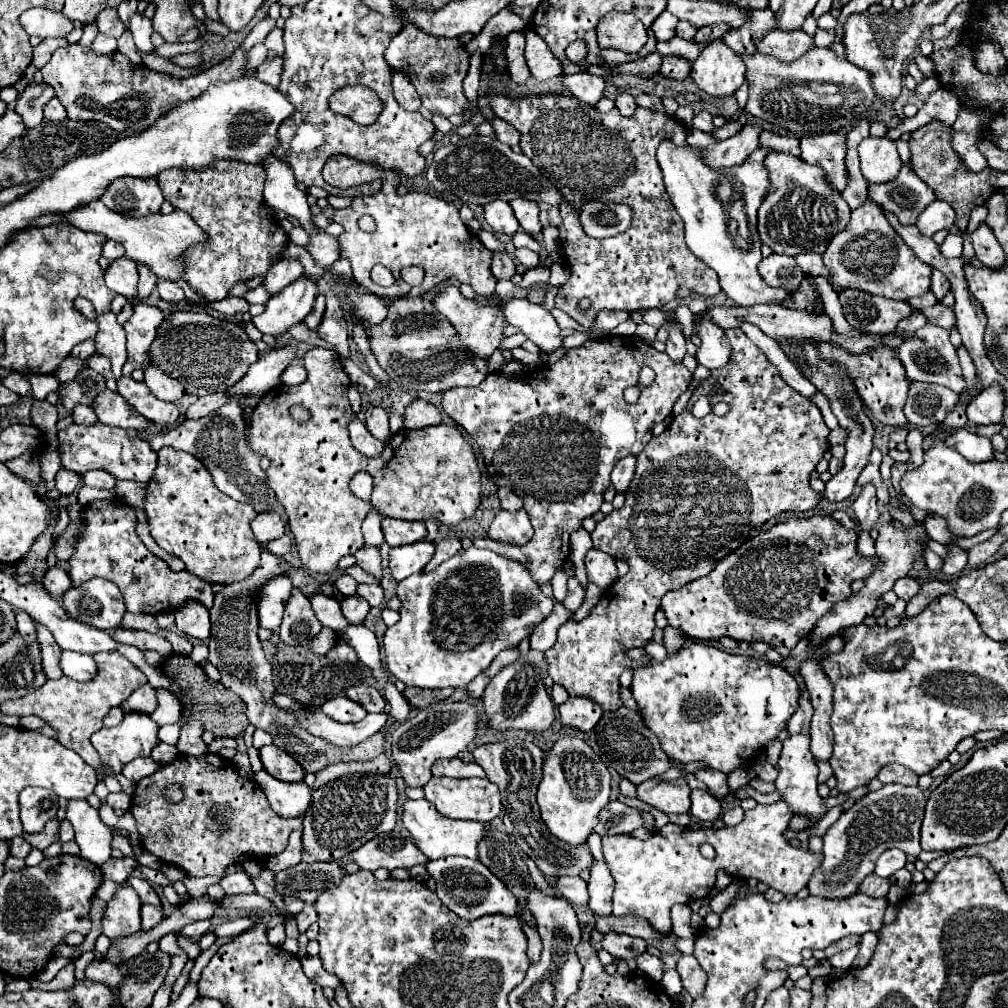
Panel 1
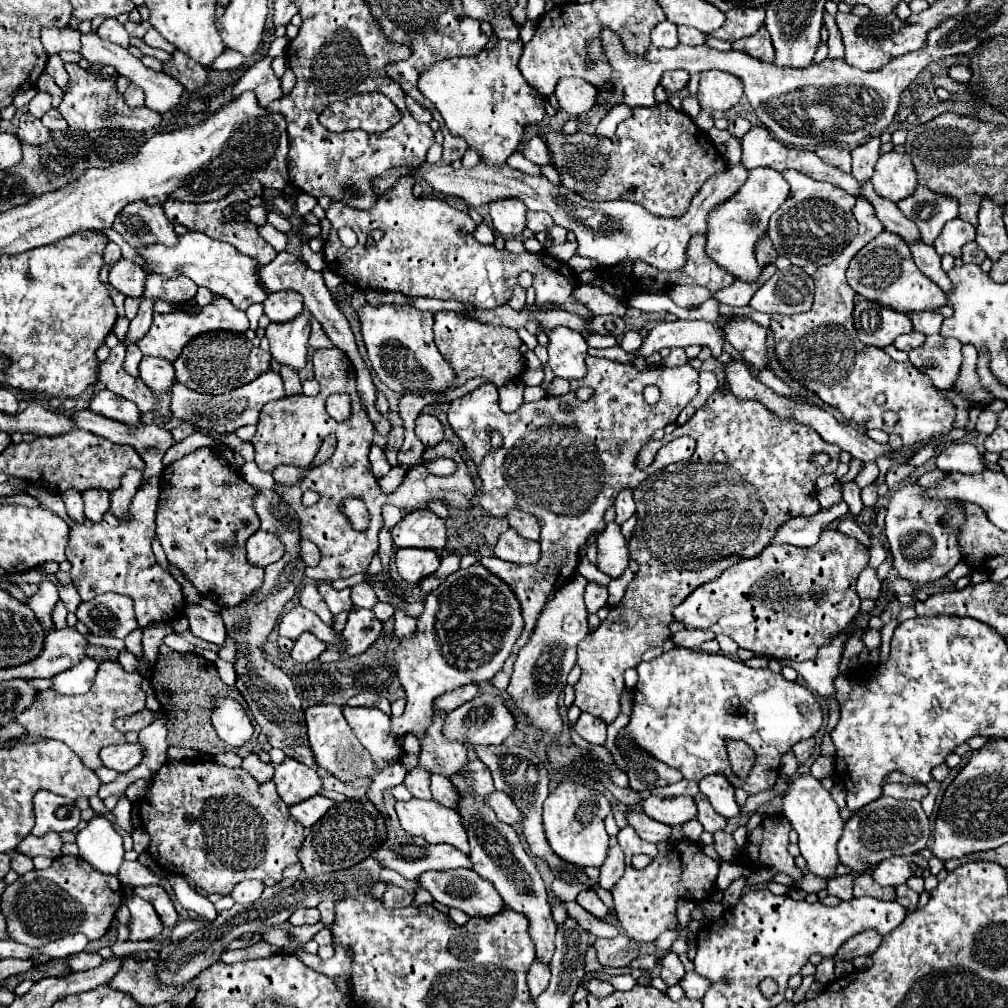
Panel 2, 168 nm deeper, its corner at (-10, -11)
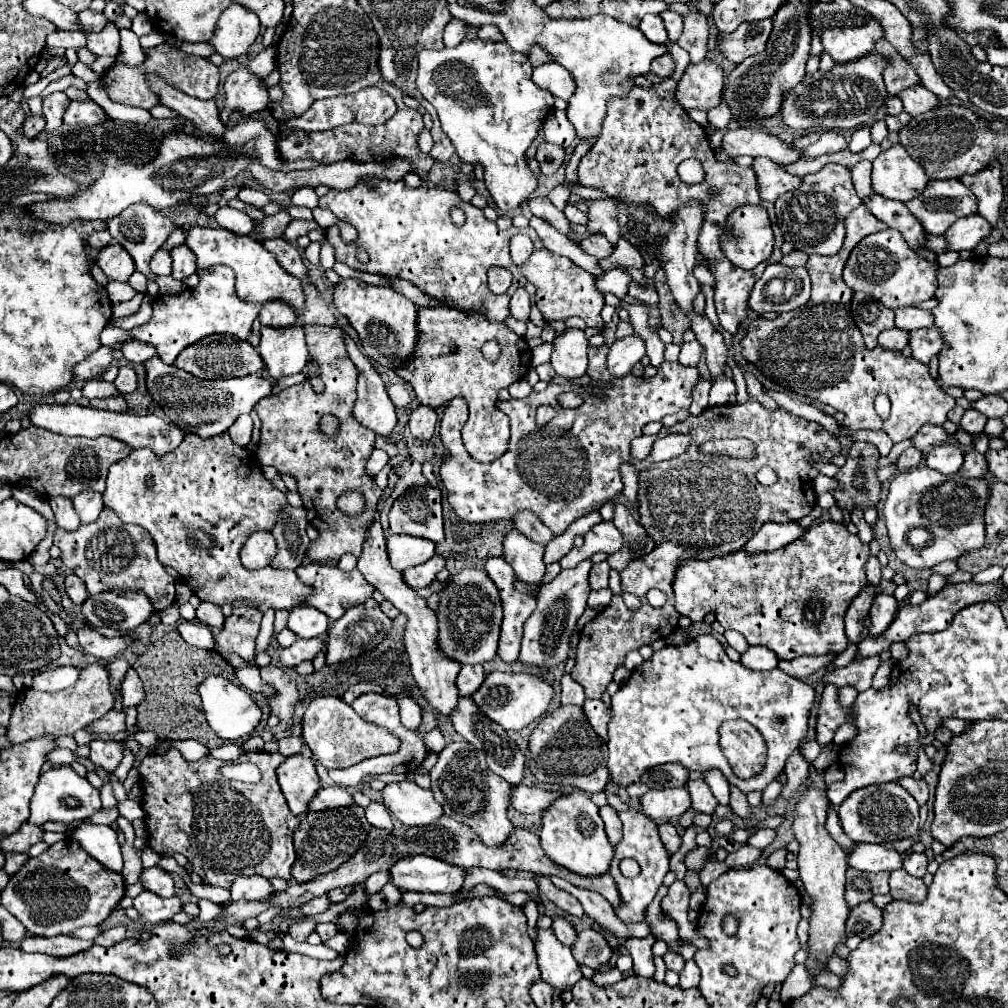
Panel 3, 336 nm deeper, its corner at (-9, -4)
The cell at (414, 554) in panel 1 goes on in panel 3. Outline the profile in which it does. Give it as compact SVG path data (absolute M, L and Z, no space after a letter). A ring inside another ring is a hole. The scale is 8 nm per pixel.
M387 536L387 550L389 550L389 562L397 570L407 570L411 566L427 562L431 556L435 556L435 544L417 538L417 536Z

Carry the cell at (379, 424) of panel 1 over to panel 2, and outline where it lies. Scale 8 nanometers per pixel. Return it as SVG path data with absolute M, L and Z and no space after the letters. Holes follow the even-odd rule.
M278 253L276 259L268 265L264 265L264 269L260 269L260 285L266 289L266 293L276 293L276 291L282 291L282 289L292 289L292 291L298 291L302 297L304 297L304 307L318 319L318 323L322 325L324 333L328 335L328 339L338 347L342 349L354 369L356 369L356 383L358 383L358 393L362 396L362 405L366 407L366 413L370 417L370 421L374 423L376 431L382 436L387 436L388 431L391 429L390 421L384 419L376 409L374 409L374 399L376 399L376 389L374 389L374 383L370 379L370 371L366 369L362 357L358 355L358 349L356 349L356 343L354 343L354 335L350 331L350 325L348 325L348 319L342 315L342 311L338 309L338 305L334 303L330 291L326 289L326 283L324 283L324 273L322 271L312 271L306 263L302 263L294 253Z

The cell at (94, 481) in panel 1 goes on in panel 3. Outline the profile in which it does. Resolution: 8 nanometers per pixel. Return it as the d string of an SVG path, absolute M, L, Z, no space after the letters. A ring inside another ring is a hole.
M81 492L73 498L73 508L79 514L81 524L91 524L97 520L99 512L103 510L103 500L101 494L97 492Z

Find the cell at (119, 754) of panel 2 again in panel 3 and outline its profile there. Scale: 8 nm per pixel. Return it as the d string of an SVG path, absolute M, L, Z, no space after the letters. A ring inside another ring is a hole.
M95 738L89 742L89 760L95 766L113 772L115 766L121 762L121 758L123 758L123 748L119 742L103 738Z

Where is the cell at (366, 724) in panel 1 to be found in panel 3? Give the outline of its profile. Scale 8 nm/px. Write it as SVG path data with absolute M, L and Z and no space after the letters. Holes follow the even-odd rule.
M465 568L455 576L453 582L445 584L439 592L441 602L437 610L439 618L439 646L449 656L461 664L483 664L497 654L499 630L501 630L501 598L493 580L483 570Z

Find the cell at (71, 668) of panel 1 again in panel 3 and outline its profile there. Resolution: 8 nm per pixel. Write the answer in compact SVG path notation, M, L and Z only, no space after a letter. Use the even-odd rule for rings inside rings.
M61 666L61 668L53 668L53 670L41 670L33 676L33 690L41 690L41 692L57 692L63 688L69 688L77 682L79 678L79 670L75 666Z

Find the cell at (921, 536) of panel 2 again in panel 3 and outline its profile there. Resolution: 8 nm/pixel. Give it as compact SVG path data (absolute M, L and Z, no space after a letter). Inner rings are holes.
M927 466L901 472L889 484L889 496L883 506L883 516L889 530L889 542L897 558L909 566L931 568L945 560L957 560L969 550L983 546L985 502L989 500L989 484L985 478L965 478L961 474L945 476ZM925 528L931 534L927 546L917 548L909 544L909 530Z

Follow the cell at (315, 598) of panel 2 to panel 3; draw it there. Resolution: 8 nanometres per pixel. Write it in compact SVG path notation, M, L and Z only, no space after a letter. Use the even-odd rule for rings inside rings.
M229 432L207 440L195 434L187 434L185 440L165 456L157 456L149 448L133 450L121 462L109 468L103 502L111 510L115 510L123 522L139 524L151 532L157 546L159 562L179 572L179 576L201 602L223 606L225 602L233 604L235 600L247 600L251 606L261 610L267 610L271 606L275 610L291 610L307 596L311 596L311 590L297 578L294 570L267 566L251 572L241 566L239 550L243 542L253 532L271 532L273 518L277 518L279 510L285 508L287 498L263 476L261 464L257 462L255 454L247 446L237 446L231 440Z

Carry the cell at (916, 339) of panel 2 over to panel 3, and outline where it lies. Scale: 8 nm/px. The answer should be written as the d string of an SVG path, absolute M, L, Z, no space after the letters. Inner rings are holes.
M891 328L891 330L881 332L879 338L877 338L877 342L885 350L903 350L907 346L907 342L909 342L909 334L905 330Z

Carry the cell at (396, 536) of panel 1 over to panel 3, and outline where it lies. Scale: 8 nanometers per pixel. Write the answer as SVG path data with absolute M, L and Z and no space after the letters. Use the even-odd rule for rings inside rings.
M431 486L407 488L389 510L389 526L393 534L409 534L443 542L441 492Z

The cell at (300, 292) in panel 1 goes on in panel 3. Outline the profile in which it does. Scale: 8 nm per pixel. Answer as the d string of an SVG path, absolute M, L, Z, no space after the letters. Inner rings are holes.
M301 326L281 330L261 328L261 344L257 352L261 354L273 380L301 372L309 358Z

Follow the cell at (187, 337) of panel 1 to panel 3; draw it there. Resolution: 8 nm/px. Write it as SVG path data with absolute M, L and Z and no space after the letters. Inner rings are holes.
M213 334L209 338L203 338L201 342L189 346L181 356L177 356L177 362L175 364L179 368L187 370L189 374L193 374L197 378L205 378L205 380L249 376L249 374L261 372L263 366L265 366L263 360L261 360L261 356L257 354L257 350L249 342L239 340L239 338L233 338L229 334Z

